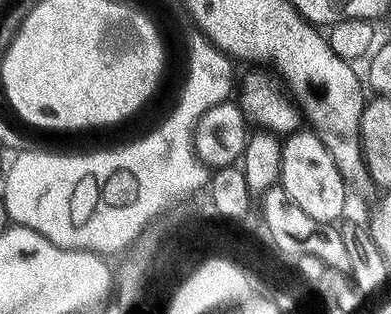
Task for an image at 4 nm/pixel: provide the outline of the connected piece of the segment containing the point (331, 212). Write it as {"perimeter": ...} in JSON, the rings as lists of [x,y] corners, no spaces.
{"perimeter":[[[300,129],[282,142],[280,186],[309,217],[322,223],[336,224],[347,203],[349,189],[337,169],[336,162],[319,136],[309,129]]]}

